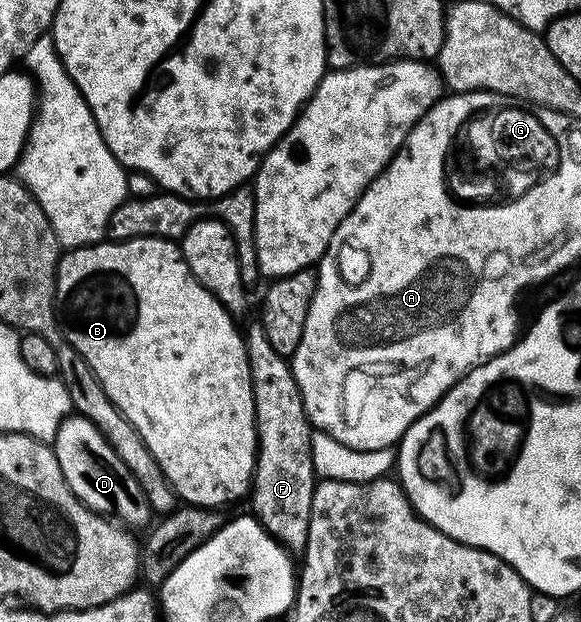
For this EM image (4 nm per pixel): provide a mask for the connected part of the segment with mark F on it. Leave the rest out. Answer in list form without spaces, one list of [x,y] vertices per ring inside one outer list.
[[[254,320],[250,327],[245,327],[246,355],[250,365],[250,379],[254,393],[254,427],[258,433],[258,455],[254,457],[254,480],[250,487],[248,503],[253,517],[270,533],[281,546],[285,546],[291,555],[298,556],[306,549],[308,524],[312,516],[312,496],[316,485],[316,475],[312,464],[312,440],[314,434],[310,418],[306,415],[300,384],[296,384],[294,369],[288,359],[280,356],[276,348],[264,336],[261,321]]]

